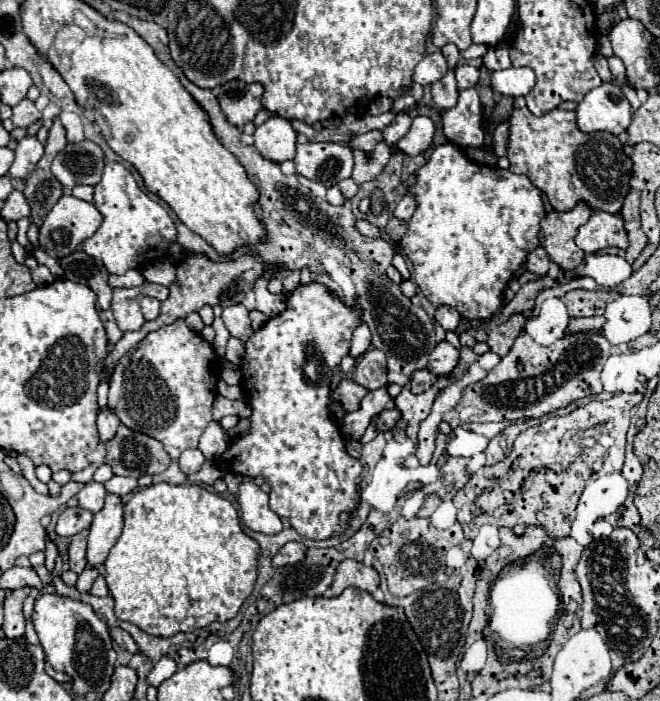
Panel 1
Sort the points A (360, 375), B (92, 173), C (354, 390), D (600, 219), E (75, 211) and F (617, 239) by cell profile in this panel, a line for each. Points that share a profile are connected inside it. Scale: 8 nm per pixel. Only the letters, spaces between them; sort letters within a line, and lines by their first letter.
A
B
C
D F
E

